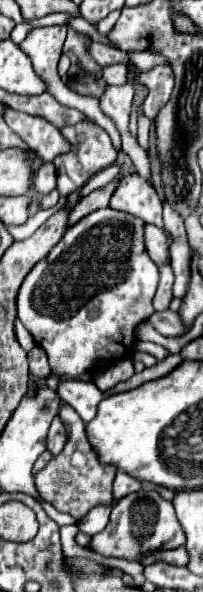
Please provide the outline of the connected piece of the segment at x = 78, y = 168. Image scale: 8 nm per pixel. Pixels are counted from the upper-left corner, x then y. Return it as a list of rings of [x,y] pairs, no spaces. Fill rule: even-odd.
[[[82,120],[78,124],[66,124],[60,132],[72,144],[72,152],[68,152],[68,156],[58,156],[54,160],[56,176],[58,176],[58,192],[60,192],[62,198],[68,198],[76,190],[80,190],[96,172],[100,172],[102,168],[114,164],[118,152],[114,150],[108,134],[102,128],[96,128],[96,124],[92,124],[88,120]]]

